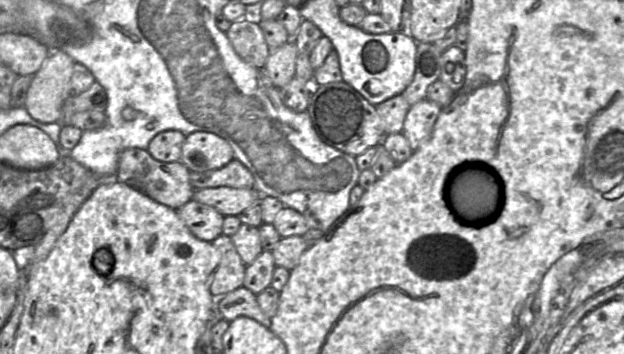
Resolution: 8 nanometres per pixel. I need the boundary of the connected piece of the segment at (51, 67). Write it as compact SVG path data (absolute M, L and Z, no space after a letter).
M58 49L34 74L23 106L33 119L42 123L60 121L62 106L70 96L74 63L63 49Z

